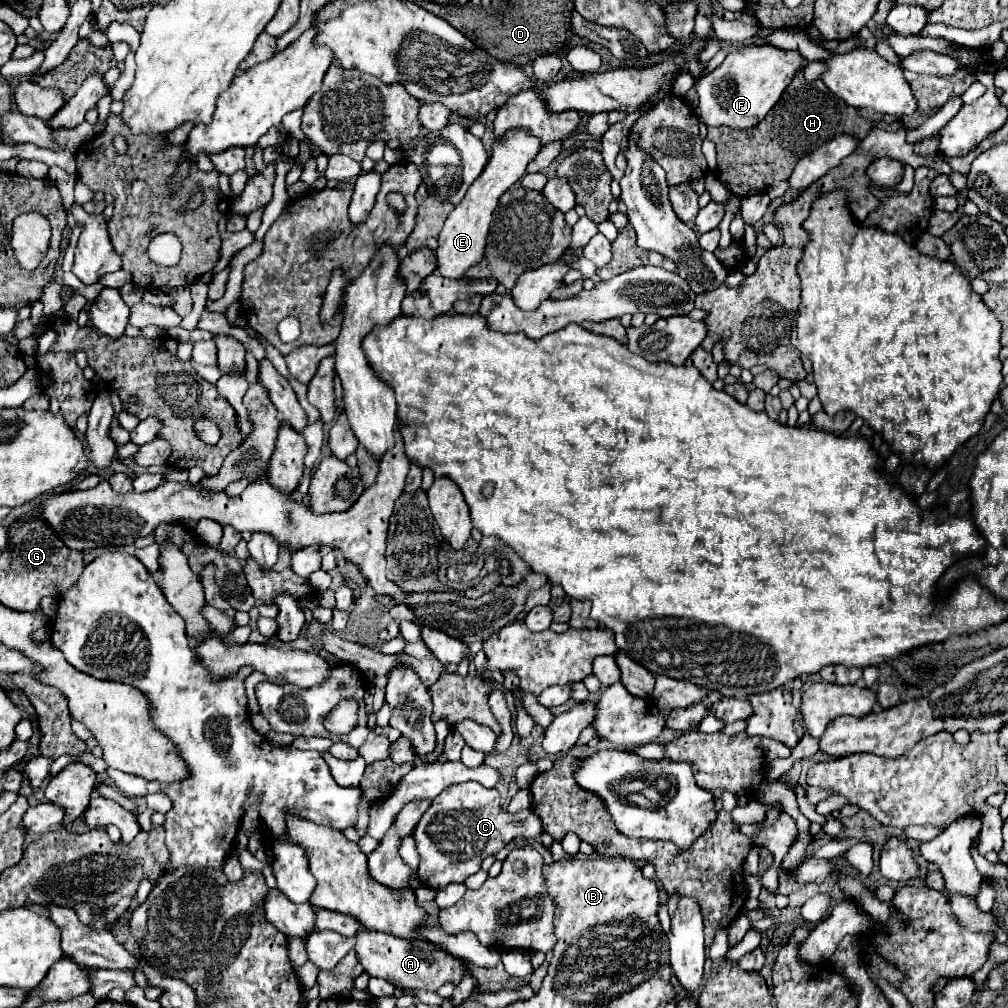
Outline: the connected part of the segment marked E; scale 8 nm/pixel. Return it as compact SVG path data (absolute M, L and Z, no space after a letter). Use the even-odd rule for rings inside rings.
M508 129L500 139L492 143L492 155L480 173L480 177L470 185L464 199L454 207L454 211L444 221L440 239L438 239L438 273L450 279L464 277L466 269L476 265L484 255L486 235L492 221L492 211L498 205L498 199L526 173L526 165L536 157L536 153L542 149L542 143L536 135L532 135L528 129Z

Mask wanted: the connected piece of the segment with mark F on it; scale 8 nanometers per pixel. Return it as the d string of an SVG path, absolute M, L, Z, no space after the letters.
M746 45L730 51L724 63L698 81L700 119L706 125L728 125L734 129L748 129L762 121L778 103L784 89L808 65L798 51L778 49L774 45Z

